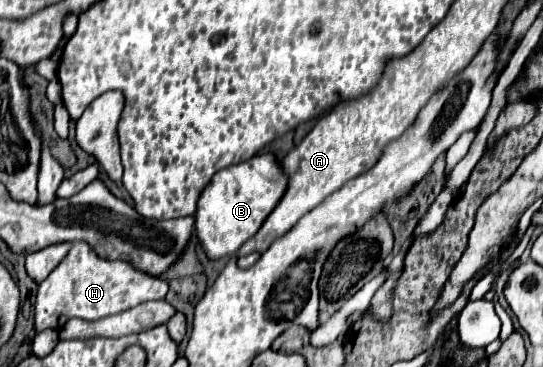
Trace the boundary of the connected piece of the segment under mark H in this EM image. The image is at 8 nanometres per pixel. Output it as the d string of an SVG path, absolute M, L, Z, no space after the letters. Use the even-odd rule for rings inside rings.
M75 242L73 246L49 246L45 250L29 254L25 258L25 268L37 284L41 282L35 296L35 332L47 328L59 330L63 328L63 322L71 318L83 318L93 322L111 314L119 314L149 300L163 300L169 290L163 278L147 276L127 262L107 262L103 258L97 258L85 242Z

